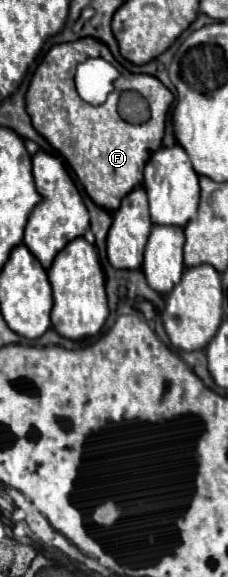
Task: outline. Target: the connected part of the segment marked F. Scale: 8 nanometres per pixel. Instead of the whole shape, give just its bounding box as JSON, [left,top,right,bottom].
[26,37,172,213]

